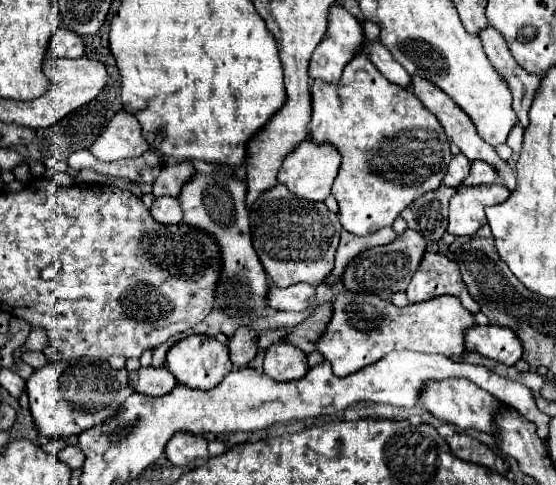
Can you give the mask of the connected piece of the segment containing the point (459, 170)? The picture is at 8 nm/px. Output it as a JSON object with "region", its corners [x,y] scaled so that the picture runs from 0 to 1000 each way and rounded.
{"region":[[[827,315],[827,320],[817,320],[806,336],[806,353],[802,353],[802,365],[799,365],[799,381],[806,386],[827,386],[831,373],[838,369],[845,353],[845,332]]]}

